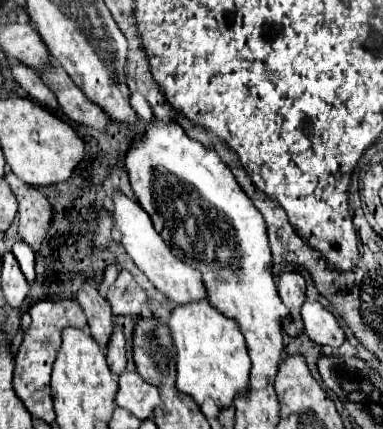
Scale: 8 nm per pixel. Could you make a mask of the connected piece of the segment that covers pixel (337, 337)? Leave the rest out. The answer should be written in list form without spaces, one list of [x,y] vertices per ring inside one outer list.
[[[306,301],[302,305],[302,321],[304,321],[304,333],[312,343],[332,347],[344,343],[344,331],[338,325],[336,317],[328,309],[324,309],[318,301]]]

